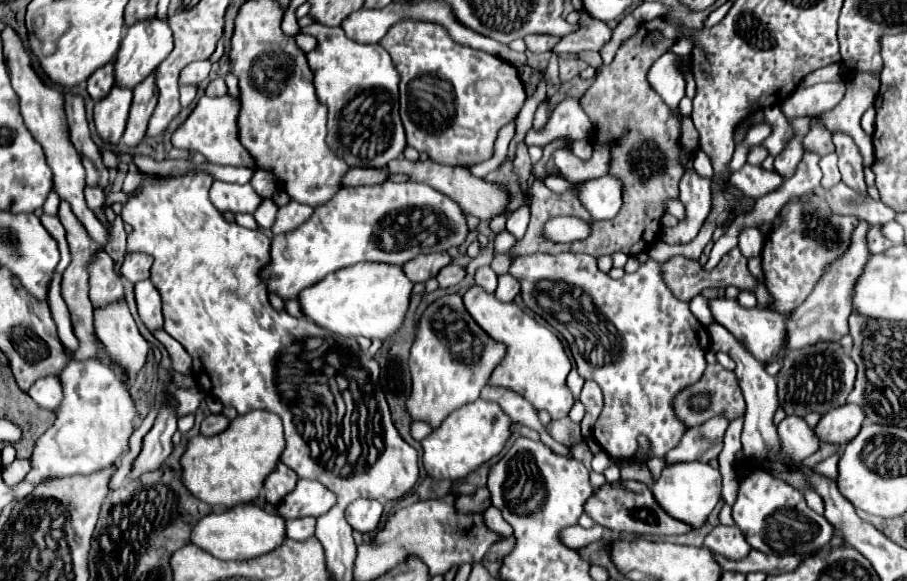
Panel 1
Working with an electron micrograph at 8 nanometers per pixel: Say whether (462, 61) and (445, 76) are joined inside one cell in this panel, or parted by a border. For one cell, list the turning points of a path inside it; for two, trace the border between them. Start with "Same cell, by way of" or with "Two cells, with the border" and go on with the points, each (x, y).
Same cell, by way of (454, 70)

